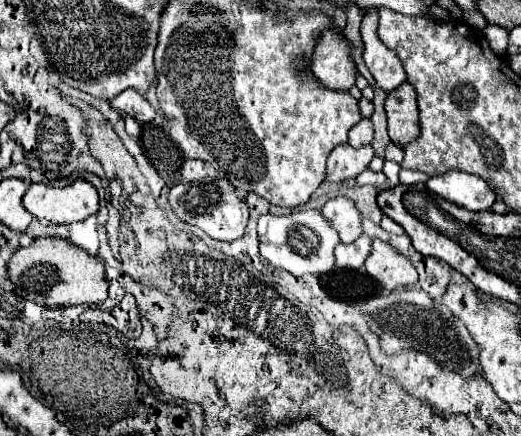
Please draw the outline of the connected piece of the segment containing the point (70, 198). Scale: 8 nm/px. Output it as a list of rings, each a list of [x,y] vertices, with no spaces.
[[[76,180],[66,188],[32,184],[22,202],[36,220],[50,224],[72,224],[98,212],[98,192],[86,180]]]

